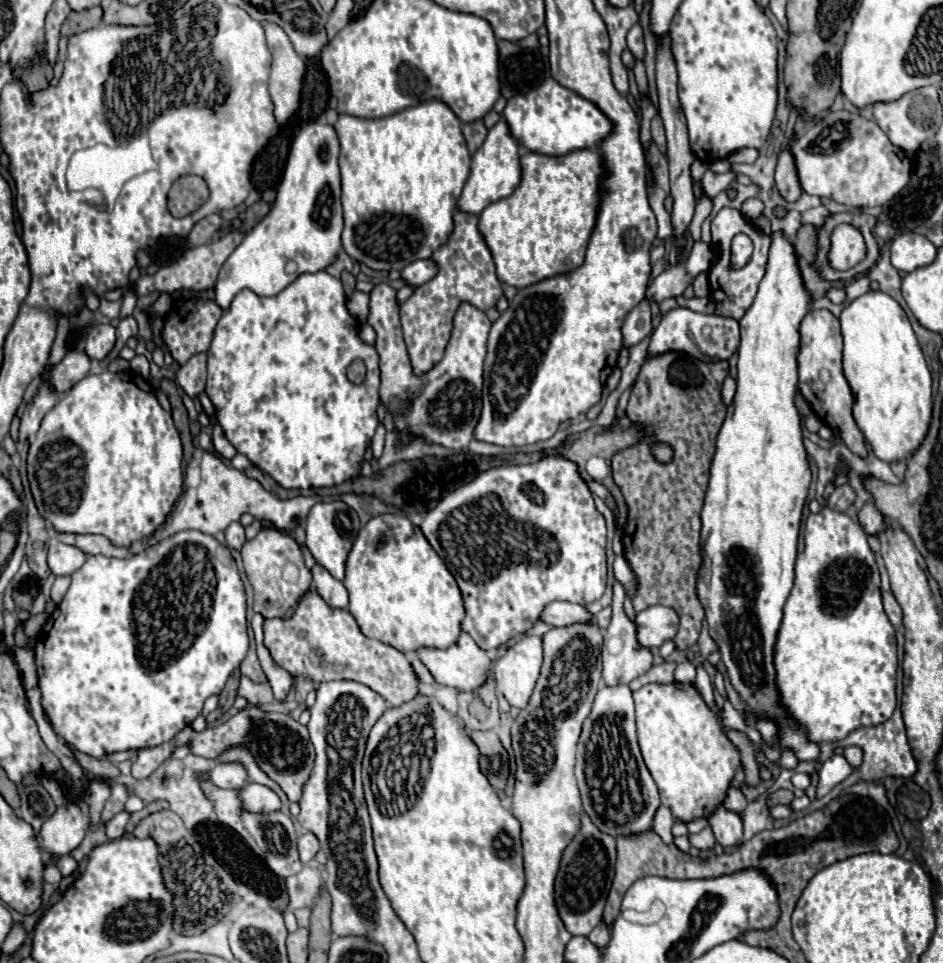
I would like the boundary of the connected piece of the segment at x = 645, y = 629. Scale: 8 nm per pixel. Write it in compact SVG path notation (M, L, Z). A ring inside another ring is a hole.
M650 606L636 614L636 638L644 648L656 648L676 636L678 616L668 606Z

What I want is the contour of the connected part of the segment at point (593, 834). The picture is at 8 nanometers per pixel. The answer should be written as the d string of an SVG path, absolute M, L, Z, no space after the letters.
M582 812L580 830L566 846L554 882L556 908L570 934L588 936L600 924L606 896L614 878L614 862L616 862L616 840L600 832L598 826L590 820L590 816Z

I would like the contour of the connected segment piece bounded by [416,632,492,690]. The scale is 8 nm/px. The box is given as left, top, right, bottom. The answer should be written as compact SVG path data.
M462 632L460 638L458 638L458 642L452 644L450 648L446 648L446 650L438 650L438 648L418 648L416 650L416 656L430 670L430 674L434 676L434 680L438 684L452 686L452 688L458 688L458 690L476 690L486 680L486 672L492 668L490 656L466 632Z

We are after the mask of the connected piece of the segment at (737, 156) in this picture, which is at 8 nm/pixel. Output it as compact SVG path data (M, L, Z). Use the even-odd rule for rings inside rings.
M742 148L740 152L734 152L728 160L732 164L738 164L738 162L754 162L758 158L758 150L756 148Z

